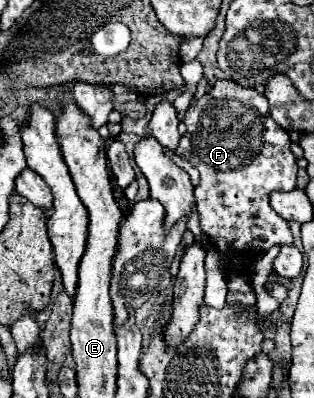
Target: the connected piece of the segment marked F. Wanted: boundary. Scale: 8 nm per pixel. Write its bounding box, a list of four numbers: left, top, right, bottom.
[178,79,298,307]

